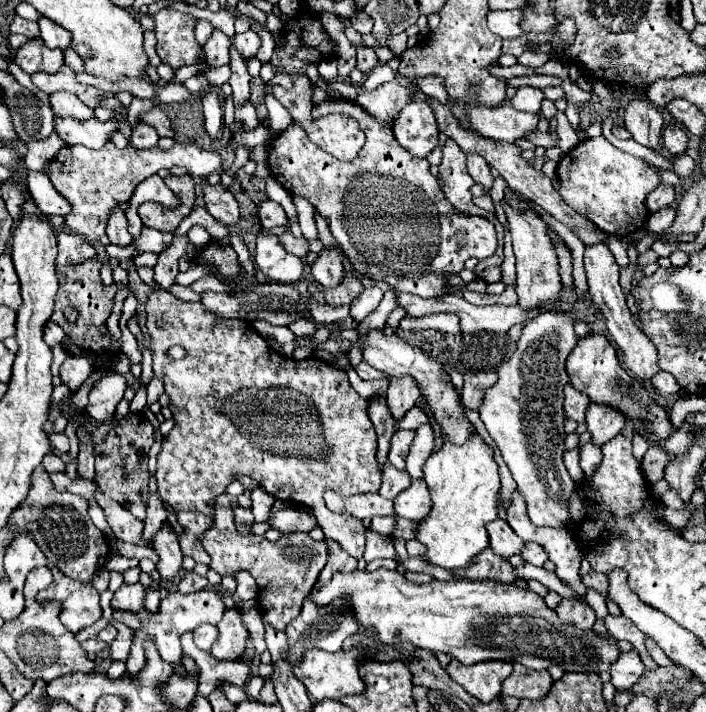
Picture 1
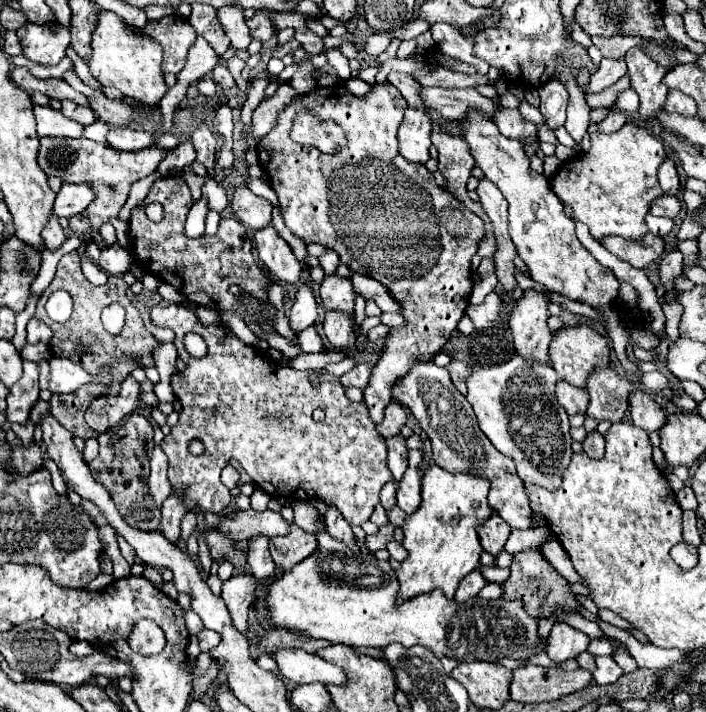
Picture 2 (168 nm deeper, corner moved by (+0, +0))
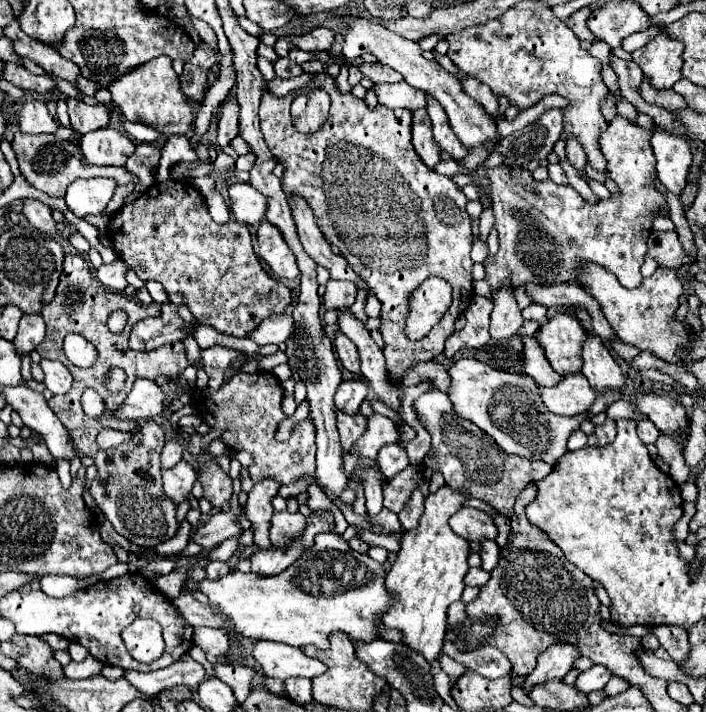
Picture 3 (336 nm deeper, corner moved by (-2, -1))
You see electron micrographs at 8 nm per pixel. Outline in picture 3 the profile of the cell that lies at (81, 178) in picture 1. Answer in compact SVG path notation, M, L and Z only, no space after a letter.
M17 131L11 145L13 145L13 151L17 153L19 167L25 181L35 189L45 191L51 197L64 198L67 187L77 177L113 177L119 185L127 185L131 181L131 173L125 167L85 165L79 145L73 145L71 141L61 141L55 135L25 135Z

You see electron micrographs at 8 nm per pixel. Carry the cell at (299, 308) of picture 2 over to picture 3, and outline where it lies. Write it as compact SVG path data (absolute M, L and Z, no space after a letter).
M281 313L281 315L271 315L267 319L263 319L247 337L263 347L263 345L269 345L269 343L283 343L287 337L291 337L293 333L293 327L295 327L295 321L289 313Z

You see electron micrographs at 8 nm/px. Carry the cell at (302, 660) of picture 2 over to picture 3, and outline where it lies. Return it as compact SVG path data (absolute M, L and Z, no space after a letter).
M257 641L253 647L253 657L263 667L265 675L281 681L289 677L313 679L325 673L325 667L321 661L307 657L297 647L279 645L273 641Z

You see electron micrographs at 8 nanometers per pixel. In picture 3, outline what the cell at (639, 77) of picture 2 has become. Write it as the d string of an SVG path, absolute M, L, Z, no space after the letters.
M659 25L659 35L649 39L647 45L631 53L633 61L641 67L643 75L651 79L655 89L671 89L683 75L683 43L673 39L665 25Z

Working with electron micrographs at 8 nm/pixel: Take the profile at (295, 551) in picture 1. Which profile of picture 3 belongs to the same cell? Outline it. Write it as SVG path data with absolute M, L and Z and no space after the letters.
M273 511L271 529L269 529L271 543L277 547L287 545L293 537L299 537L299 533L303 533L303 527L305 527L305 517L301 513Z

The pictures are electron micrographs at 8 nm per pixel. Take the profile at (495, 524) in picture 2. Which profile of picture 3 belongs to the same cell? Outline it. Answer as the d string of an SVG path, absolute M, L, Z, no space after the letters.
M461 507L449 519L449 525L459 537L469 539L469 541L479 541L481 537L487 537L487 539L497 537L497 527L489 519L489 515L473 507Z

